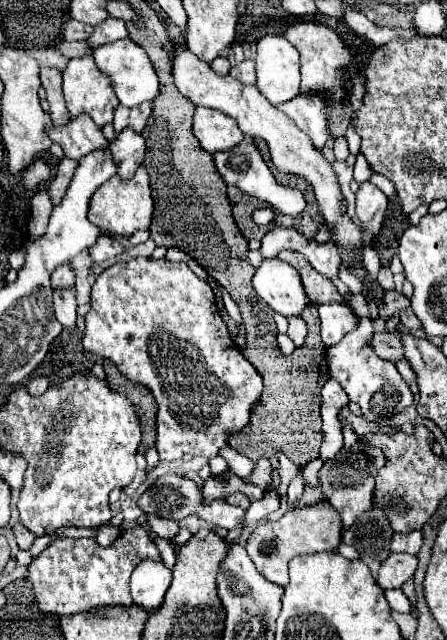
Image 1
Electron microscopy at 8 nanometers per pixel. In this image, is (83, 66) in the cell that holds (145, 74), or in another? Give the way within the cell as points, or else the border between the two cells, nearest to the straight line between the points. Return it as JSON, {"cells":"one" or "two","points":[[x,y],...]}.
{"cells":"two","points":[[92,55],[97,67],[110,79],[113,91],[120,104]]}

